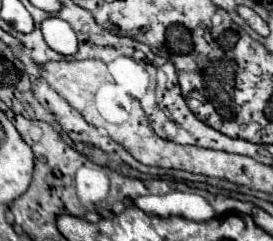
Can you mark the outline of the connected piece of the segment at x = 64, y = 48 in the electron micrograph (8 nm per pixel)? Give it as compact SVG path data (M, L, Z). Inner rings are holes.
M47 18L41 22L41 32L47 46L63 56L73 56L77 52L77 36L73 28L61 18Z

